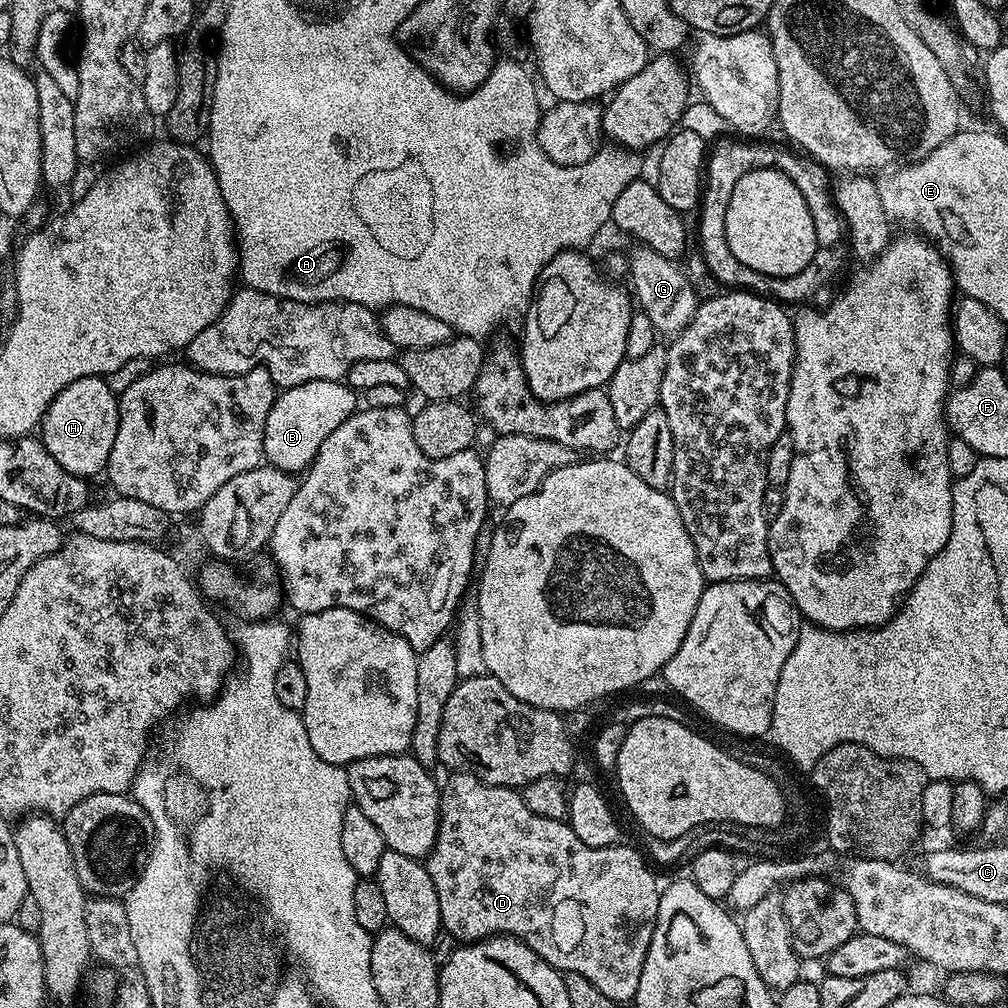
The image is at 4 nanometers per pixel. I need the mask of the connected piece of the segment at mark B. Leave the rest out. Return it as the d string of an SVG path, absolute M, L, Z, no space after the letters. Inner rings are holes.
M315 380L283 389L266 418L264 460L284 472L303 473L314 462L322 442L326 442L357 408L357 393L338 380Z

